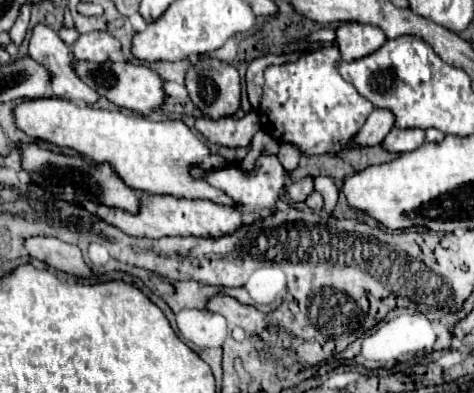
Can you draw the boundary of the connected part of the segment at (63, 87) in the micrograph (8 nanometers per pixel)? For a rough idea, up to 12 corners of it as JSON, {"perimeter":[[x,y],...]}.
{"perimeter":[[48,26],[34,28],[32,60],[46,66],[54,96],[94,104],[72,50]]}

